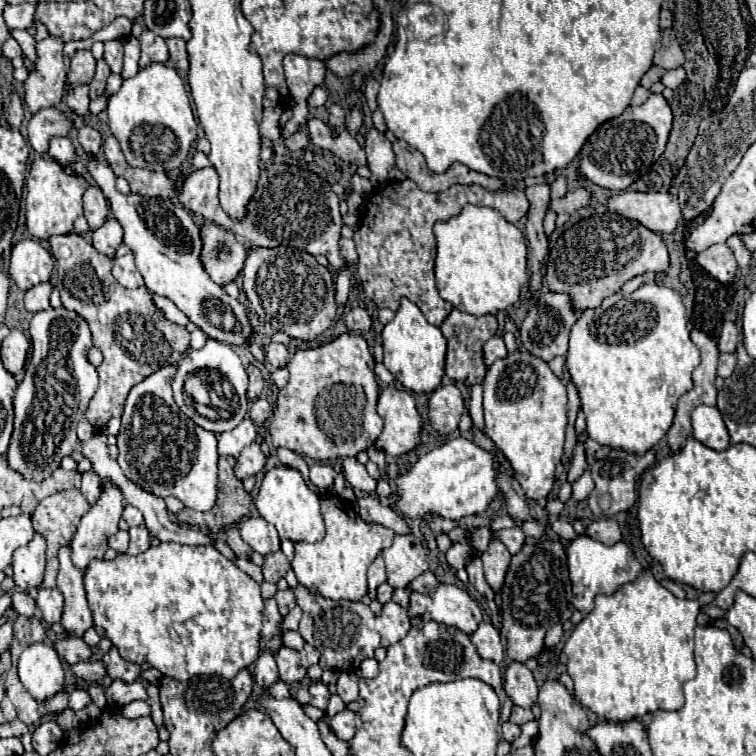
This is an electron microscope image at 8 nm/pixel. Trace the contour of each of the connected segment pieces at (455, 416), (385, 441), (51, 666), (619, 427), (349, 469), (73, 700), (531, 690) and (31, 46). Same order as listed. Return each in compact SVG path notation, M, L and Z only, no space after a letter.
M453 383L441 385L429 397L429 421L433 429L439 431L441 435L449 435L451 431L457 429L463 411L465 403L461 391Z
M393 385L381 387L377 413L385 423L381 435L377 437L377 447L381 451L399 457L417 445L423 419L415 407L415 397L409 391Z
M35 643L21 653L19 679L31 697L39 703L63 691L65 675L51 643Z
M641 285L629 295L615 293L599 307L581 313L571 329L567 367L587 417L587 437L599 445L643 457L671 427L677 399L693 387L691 373L699 365L699 349L691 341L683 297L665 285Z
M345 457L345 459L343 459L343 473L345 473L347 481L349 481L355 489L361 489L361 491L365 491L365 493L375 493L377 479L369 477L365 465L361 465L355 457Z
M75 689L69 696L69 708L74 712L84 708L91 702L89 694L83 689Z
M511 663L505 673L505 691L515 705L531 709L537 703L537 683L523 663Z
M11 31L13 39L21 45L23 49L23 55L29 59L29 61L35 61L35 39L31 33L27 31Z

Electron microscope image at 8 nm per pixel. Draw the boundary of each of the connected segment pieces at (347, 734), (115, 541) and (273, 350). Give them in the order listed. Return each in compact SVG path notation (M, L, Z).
M349 709L337 713L337 715L329 721L333 733L335 733L339 739L343 739L343 741L349 741L349 739L355 735L355 731L359 729L359 723L361 723L361 721L359 721L359 715L353 713L353 711L349 711Z
M117 531L111 539L109 539L109 547L115 549L117 553L125 553L129 545L129 533L127 531Z
M271 343L265 351L265 357L273 367L285 367L287 365L287 347L281 343Z

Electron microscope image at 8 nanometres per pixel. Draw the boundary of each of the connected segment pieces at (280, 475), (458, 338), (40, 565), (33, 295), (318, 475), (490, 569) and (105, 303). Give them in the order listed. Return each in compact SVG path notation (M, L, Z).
M279 465L269 469L261 481L261 489L255 499L255 505L261 517L271 525L275 525L281 539L291 539L293 543L297 541L315 543L325 535L325 525L319 511L319 495L307 487L303 475L293 467Z
M453 309L447 319L441 323L441 333L447 339L447 359L445 359L445 375L465 387L473 387L477 383L483 383L487 365L483 363L483 343L491 339L497 331L497 319L493 315L483 315L475 317L465 311Z
M35 533L33 539L13 553L13 581L21 591L31 591L41 585L45 571L45 539Z
M39 283L35 287L31 287L25 293L25 309L29 313L37 313L49 307L49 293L51 293L51 283Z
M315 463L309 469L309 479L315 487L319 487L321 493L327 493L331 489L335 477L337 477L337 471L331 465L325 465L325 463Z
M491 541L487 551L481 555L483 559L483 569L485 569L485 579L491 585L493 591L499 591L511 561L511 553L507 551L507 547L503 547L501 541Z
M67 233L53 235L49 239L51 255L57 259L57 289L61 293L63 307L79 313L91 327L93 345L105 355L99 365L99 389L93 395L77 435L87 441L87 421L97 429L103 429L111 417L121 417L127 393L133 385L143 381L147 375L155 373L155 355L169 357L169 365L175 365L189 351L189 331L165 319L165 315L155 307L147 287L127 289L115 281L111 275L111 259L97 253L95 247L83 235Z

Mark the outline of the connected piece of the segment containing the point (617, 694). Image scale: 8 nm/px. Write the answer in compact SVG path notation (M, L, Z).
M643 569L635 581L625 583L613 595L597 595L595 609L575 625L563 651L569 657L567 673L575 683L575 699L591 709L599 719L629 721L645 717L657 709L677 711L683 707L683 683L695 677L693 631L701 607L711 603L716 593L706 592L697 599L677 599L667 591L649 569Z

